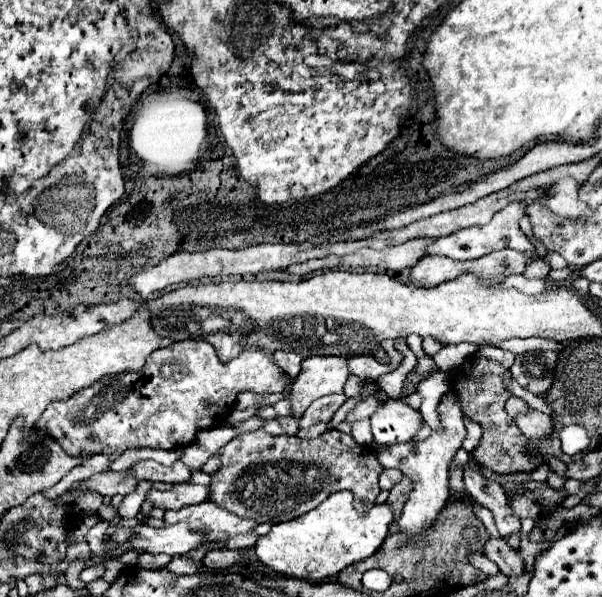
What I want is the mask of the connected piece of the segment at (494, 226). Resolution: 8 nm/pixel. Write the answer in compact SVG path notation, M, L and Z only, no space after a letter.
M514 201L514 203L508 203L502 211L498 211L492 221L488 225L482 225L482 227L466 227L466 229L460 229L448 237L440 237L440 239L434 239L430 245L428 245L428 255L444 255L444 257L450 257L450 259L478 259L482 255L488 255L492 251L500 251L504 247L510 247L510 249L518 249L522 253L530 253L534 251L532 243L528 241L528 237L520 231L518 227L518 221L520 217L526 213L524 205Z

